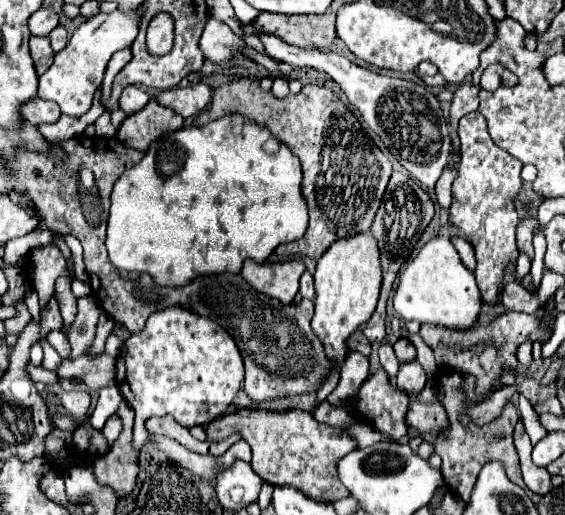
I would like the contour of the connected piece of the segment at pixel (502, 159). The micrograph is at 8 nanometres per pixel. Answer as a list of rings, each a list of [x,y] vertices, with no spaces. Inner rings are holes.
[[[476,111],[468,113],[458,123],[462,161],[458,177],[452,183],[452,205],[450,205],[450,225],[460,229],[476,249],[476,281],[486,305],[496,305],[502,291],[506,269],[516,263],[516,225],[518,213],[514,201],[522,189],[522,163],[510,153],[504,153],[496,143],[492,143],[486,129],[486,119]]]

